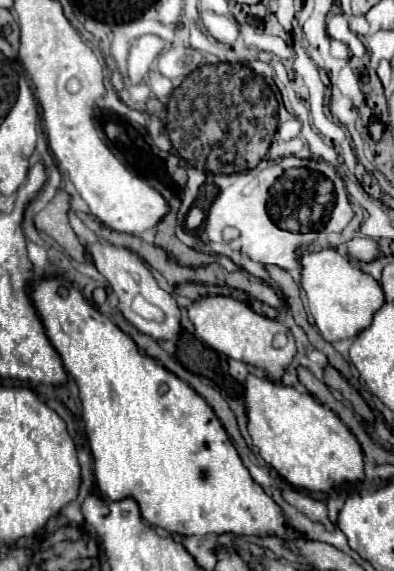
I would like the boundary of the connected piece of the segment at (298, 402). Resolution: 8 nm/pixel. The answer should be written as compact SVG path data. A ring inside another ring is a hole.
M254 374L246 376L244 388L244 412L248 418L246 426L252 438L252 446L258 448L260 458L264 458L264 462L270 464L288 484L292 484L294 488L330 492L340 482L356 482L364 478L364 454L358 440L338 418L338 414L320 404L312 394L302 394L292 386L282 386Z

